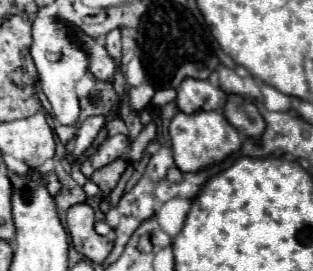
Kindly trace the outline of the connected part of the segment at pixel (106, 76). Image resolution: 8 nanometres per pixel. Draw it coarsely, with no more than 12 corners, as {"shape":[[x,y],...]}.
{"shape":[[84,34],[76,40],[88,48],[90,72],[104,82],[112,82],[116,64],[104,46]]}

